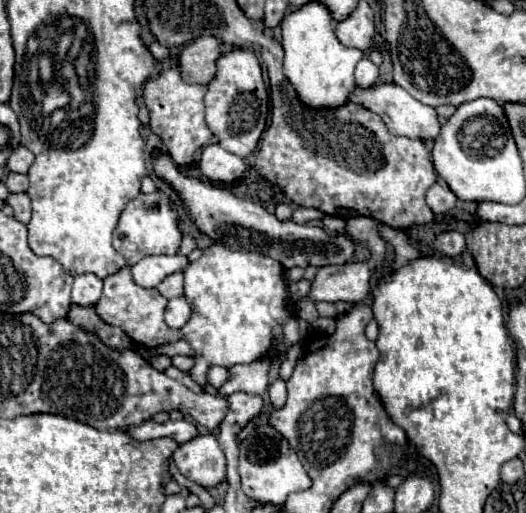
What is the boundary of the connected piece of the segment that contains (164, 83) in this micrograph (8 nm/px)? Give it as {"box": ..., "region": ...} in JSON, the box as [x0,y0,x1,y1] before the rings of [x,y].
{"box":[143,67,213,165],"region":[[[179,67],[167,69],[155,81],[145,83],[143,99],[145,99],[145,105],[147,105],[149,115],[151,115],[151,131],[157,137],[161,137],[161,141],[167,145],[169,155],[173,157],[173,161],[177,165],[189,165],[193,161],[193,153],[199,147],[205,147],[209,143],[209,139],[213,137],[213,133],[209,131],[209,127],[203,119],[203,115],[205,115],[205,107],[203,107],[205,91],[207,91],[207,87],[185,83],[181,79]]]}

